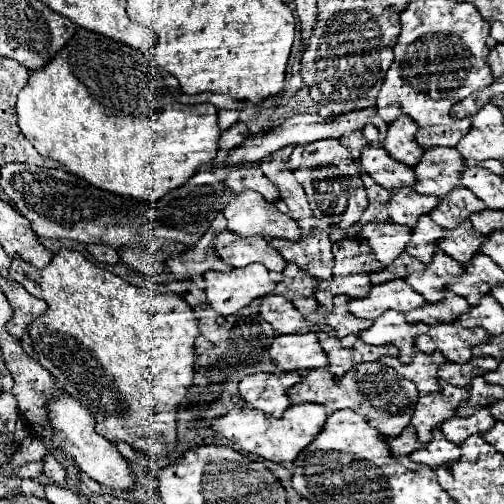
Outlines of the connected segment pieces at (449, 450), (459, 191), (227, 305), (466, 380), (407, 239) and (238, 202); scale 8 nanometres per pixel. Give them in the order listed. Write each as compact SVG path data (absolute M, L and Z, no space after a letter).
M435 429L435 435L433 435L433 441L425 447L425 449L419 449L415 453L409 455L411 461L415 463L421 463L421 465L427 465L431 469L439 469L441 465L447 465L447 463L453 463L461 457L461 451L455 443L447 441L445 435L441 433L441 429Z
M457 187L445 199L441 199L439 207L431 211L429 217L443 229L455 229L463 221L467 221L473 213L479 213L483 209L485 209L485 203L479 197L475 197L465 187Z
M261 263L247 265L245 269L233 269L229 273L209 271L205 273L205 283L209 305L223 317L235 315L253 299L271 295L275 289L267 267Z
M471 359L471 363L465 363L465 365L459 365L459 363L445 363L441 369L439 369L439 375L443 381L451 383L451 385L457 385L457 387L463 387L463 389L469 389L471 387L471 381L479 375L485 375L489 371L495 371L499 367L499 361L497 359Z
M367 223L363 231L357 235L359 239L367 239L375 257L383 265L393 265L393 261L409 247L411 243L411 227L403 227L397 223Z
M245 191L235 197L223 211L229 221L227 229L239 237L277 237L287 241L299 241L303 231L297 221L281 213L273 203L267 203L259 193Z

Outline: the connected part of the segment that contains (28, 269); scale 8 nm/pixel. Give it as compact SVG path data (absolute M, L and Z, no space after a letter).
M59 251L51 265L35 269L23 259L13 259L11 279L47 301L47 311L29 327L31 345L39 363L61 383L61 387L95 413L97 431L111 443L127 443L149 457L165 457L177 447L177 411L185 403L195 375L195 339L199 321L191 305L175 293L153 293L133 287L121 277L93 265L77 251Z

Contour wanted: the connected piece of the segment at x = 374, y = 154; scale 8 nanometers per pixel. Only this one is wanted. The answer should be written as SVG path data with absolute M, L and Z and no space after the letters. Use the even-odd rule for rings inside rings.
M367 147L363 151L361 165L365 165L365 171L375 179L375 183L379 183L389 191L411 187L413 183L417 183L411 167L403 167L403 163L395 163L395 159L391 159L387 151L379 147Z

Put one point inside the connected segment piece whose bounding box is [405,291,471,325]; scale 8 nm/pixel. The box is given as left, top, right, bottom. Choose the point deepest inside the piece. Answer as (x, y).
(452, 307)

